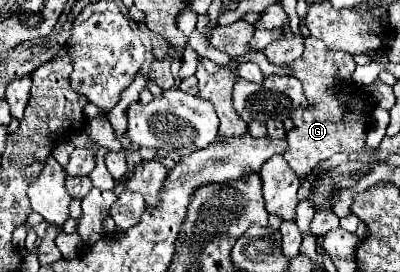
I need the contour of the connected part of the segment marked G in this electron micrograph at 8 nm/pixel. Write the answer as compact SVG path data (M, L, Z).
M309 36L305 40L303 56L287 68L291 68L293 76L301 80L305 88L305 96L309 98L309 108L293 112L291 120L295 122L295 128L287 132L289 150L283 156L295 174L305 178L317 162L331 158L337 152L345 152L349 156L375 154L375 150L365 148L365 138L367 138L365 110L367 108L363 106L359 96L351 96L349 92L345 92L345 88L351 86L351 74L355 70L355 60L351 54L327 50L327 46L319 42L319 38Z

